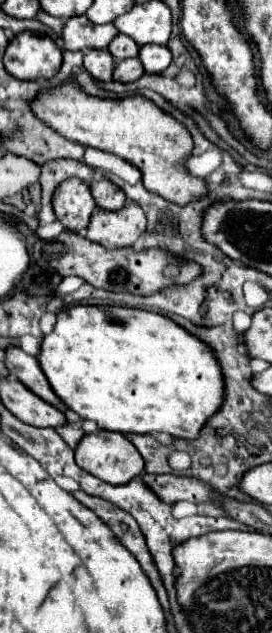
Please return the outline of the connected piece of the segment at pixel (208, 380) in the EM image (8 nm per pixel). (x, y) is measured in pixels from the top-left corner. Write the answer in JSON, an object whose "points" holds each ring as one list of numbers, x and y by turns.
{"points":[[71,306,65,308,57,314,57,324,53,328,51,334,43,336,41,340,41,350,39,350,39,366,43,368,53,392,61,398,61,402,73,410,75,414,79,414,83,420,93,420,101,430,113,430,113,432,135,432,135,434,171,434,175,438,197,438,199,430,203,428,205,420,219,410,221,402,223,402,223,378,221,378,221,370,219,364,215,360,215,356,211,354,211,350,197,340,195,336,191,336,187,330,183,330,181,326,177,326,173,320,169,320,167,316,155,314,155,312,147,312,147,310,137,310,137,308,125,308,125,306]]}

